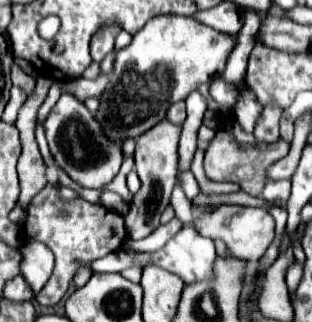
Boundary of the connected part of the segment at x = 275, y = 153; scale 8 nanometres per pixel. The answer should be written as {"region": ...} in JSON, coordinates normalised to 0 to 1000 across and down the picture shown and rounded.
{"region":[[[702,404],[696,422],[676,435],[676,453],[657,472],[657,534],[676,559],[689,565],[753,565],[772,578],[779,596],[804,609],[837,609],[837,590],[856,559],[856,522],[920,484],[933,441],[920,435],[888,435],[875,447],[760,447],[747,416]]]}

